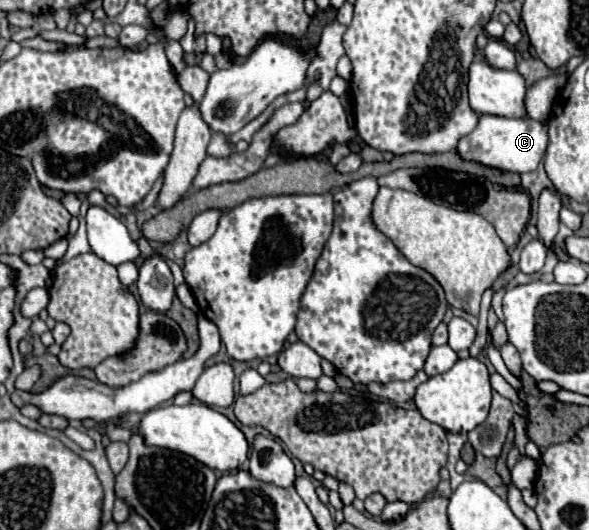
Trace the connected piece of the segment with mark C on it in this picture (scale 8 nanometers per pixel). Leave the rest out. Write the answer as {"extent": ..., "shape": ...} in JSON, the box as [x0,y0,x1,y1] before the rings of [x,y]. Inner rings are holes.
{"extent":[457,115,549,173],"shape":[[[481,115],[477,129],[473,129],[473,133],[465,135],[459,141],[457,151],[467,161],[479,161],[483,165],[497,167],[503,171],[513,171],[513,173],[527,173],[537,169],[537,165],[545,155],[547,143],[549,143],[547,123],[543,121],[533,121],[529,117],[509,119],[497,115]]]}

